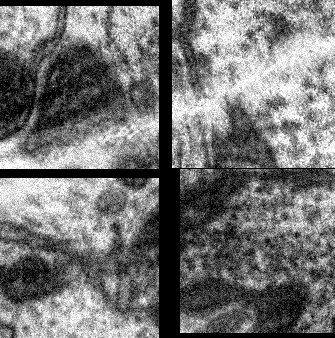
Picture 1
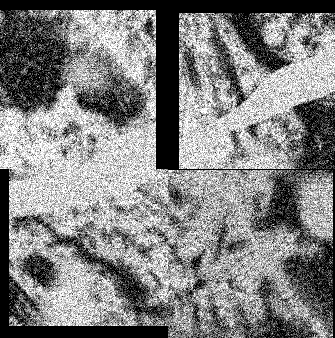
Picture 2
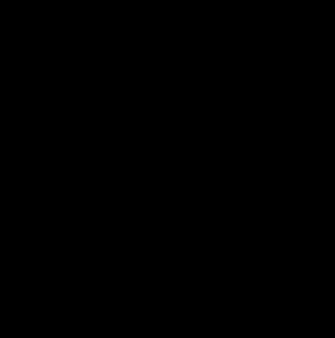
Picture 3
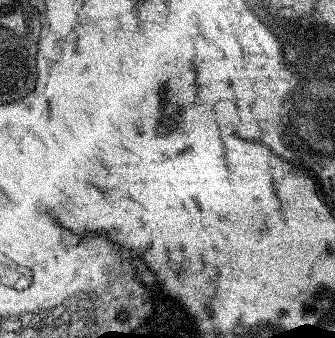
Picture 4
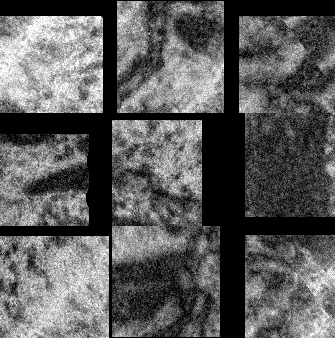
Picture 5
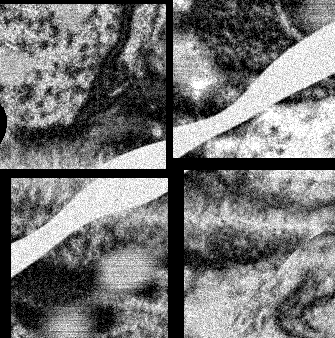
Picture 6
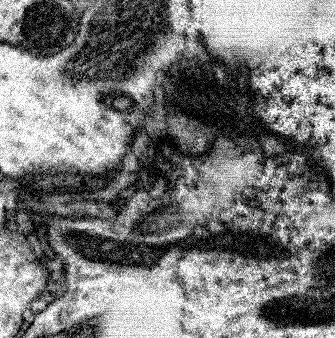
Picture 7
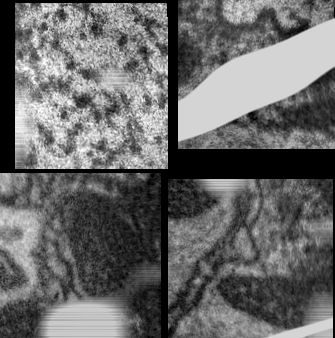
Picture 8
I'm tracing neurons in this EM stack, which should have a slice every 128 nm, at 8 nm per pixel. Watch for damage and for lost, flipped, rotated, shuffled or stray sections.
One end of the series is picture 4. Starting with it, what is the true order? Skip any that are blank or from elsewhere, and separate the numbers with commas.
4, 2, 1, 6, 7, 5, 8

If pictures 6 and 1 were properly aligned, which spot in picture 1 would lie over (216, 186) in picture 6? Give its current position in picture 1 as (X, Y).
(138, 213)

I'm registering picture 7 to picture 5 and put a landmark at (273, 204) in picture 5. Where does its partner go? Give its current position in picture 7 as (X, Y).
(189, 113)

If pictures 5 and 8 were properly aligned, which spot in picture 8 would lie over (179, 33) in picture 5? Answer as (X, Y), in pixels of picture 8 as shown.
(207, 285)

